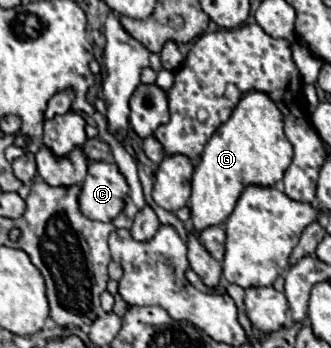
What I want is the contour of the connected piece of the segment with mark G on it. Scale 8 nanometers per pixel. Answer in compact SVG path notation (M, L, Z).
M248 92L248 96L244 96L234 108L230 120L214 132L192 176L188 208L196 232L226 222L234 212L240 194L248 186L268 188L284 178L284 172L292 164L292 144L288 144L282 126L282 116L276 104L272 104L262 92Z

